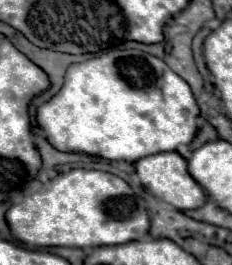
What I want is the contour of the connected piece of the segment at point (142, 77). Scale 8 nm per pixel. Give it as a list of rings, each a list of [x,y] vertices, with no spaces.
[[[138,49],[108,51],[84,63],[70,65],[60,93],[38,109],[38,123],[46,139],[58,151],[86,153],[128,163],[136,163],[146,155],[176,151],[178,145],[188,145],[196,135],[196,119],[198,105],[190,85],[178,77],[162,59]]]

